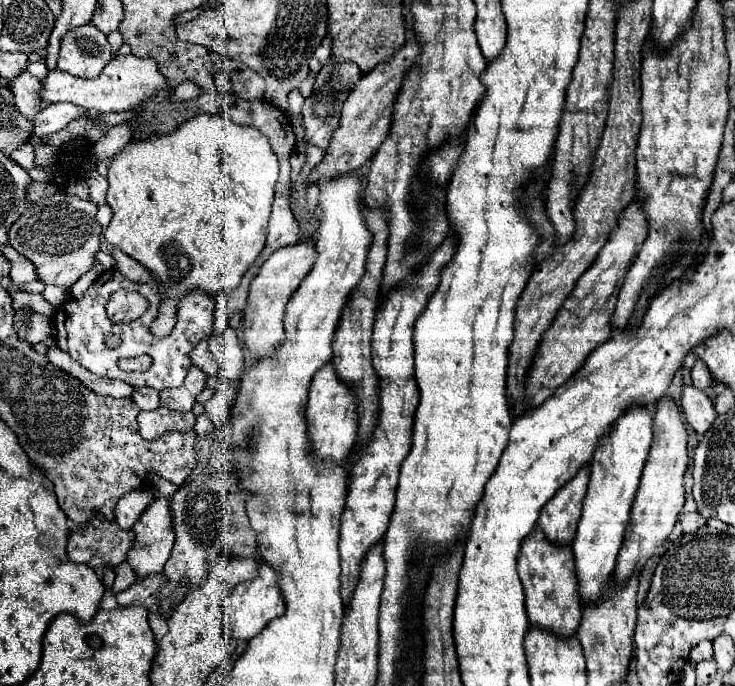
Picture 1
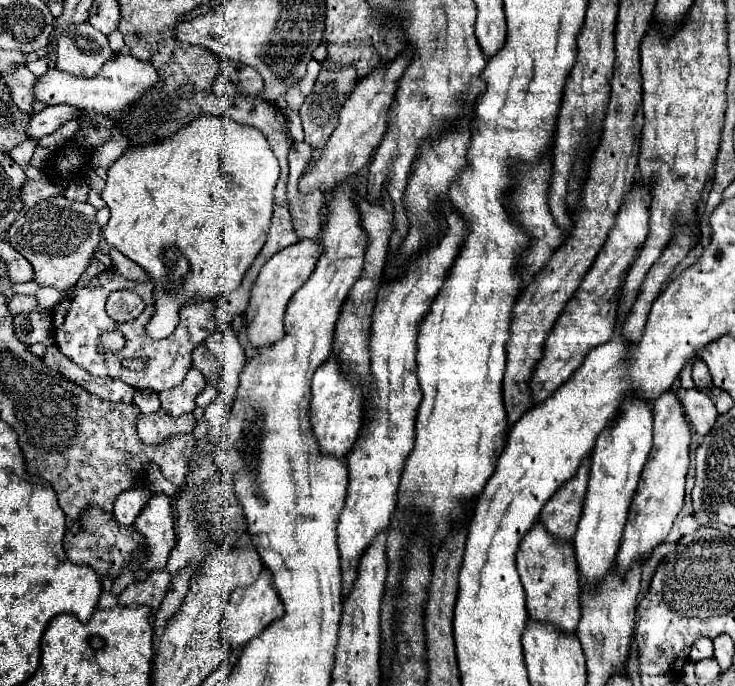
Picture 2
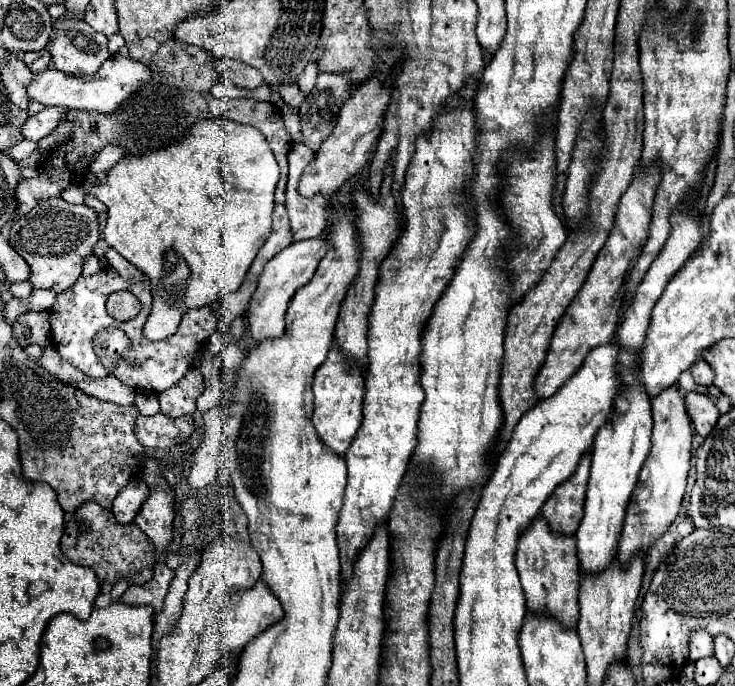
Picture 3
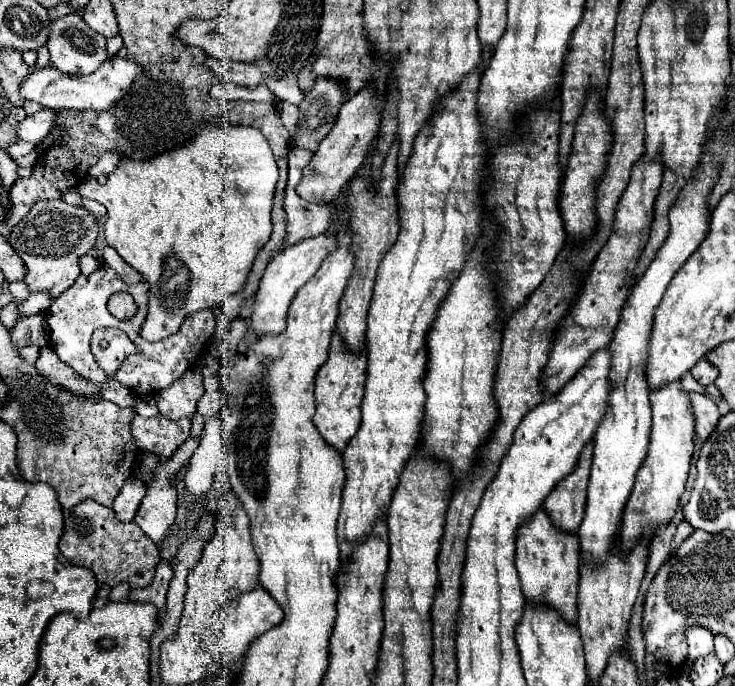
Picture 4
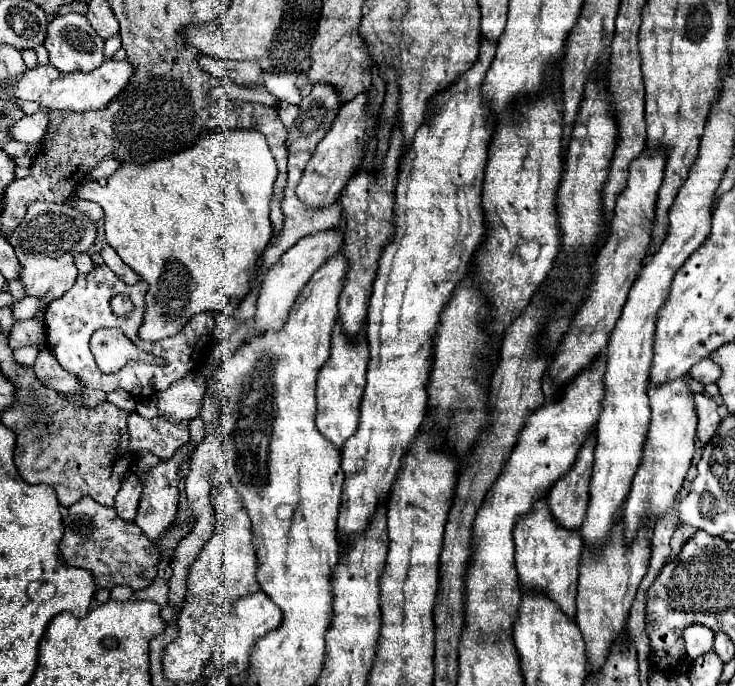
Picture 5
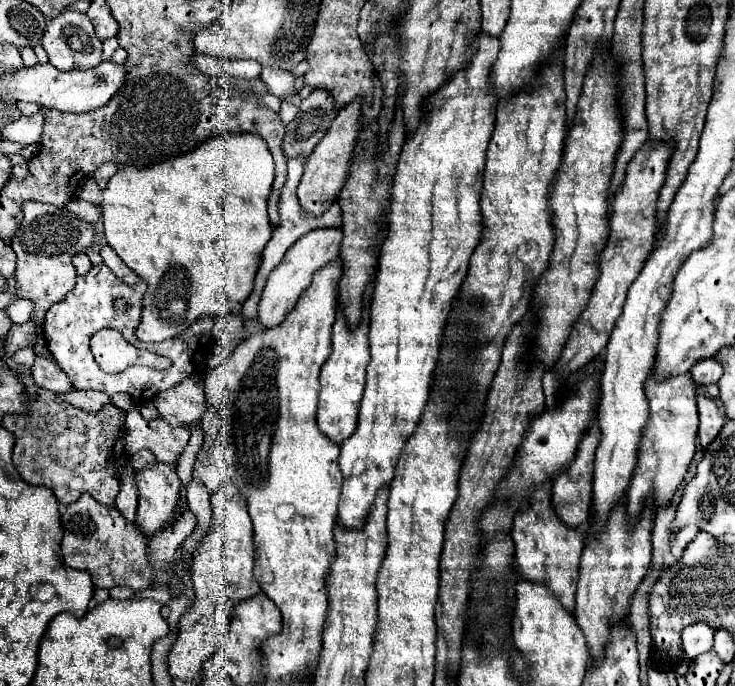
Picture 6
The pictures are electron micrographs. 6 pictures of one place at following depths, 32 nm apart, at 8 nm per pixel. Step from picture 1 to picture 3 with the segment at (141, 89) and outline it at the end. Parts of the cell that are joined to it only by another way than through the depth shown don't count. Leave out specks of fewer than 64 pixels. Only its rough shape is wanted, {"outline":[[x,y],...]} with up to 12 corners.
{"outline":[[128,56],[92,76],[46,68],[26,86],[44,106],[112,112],[152,78]]}

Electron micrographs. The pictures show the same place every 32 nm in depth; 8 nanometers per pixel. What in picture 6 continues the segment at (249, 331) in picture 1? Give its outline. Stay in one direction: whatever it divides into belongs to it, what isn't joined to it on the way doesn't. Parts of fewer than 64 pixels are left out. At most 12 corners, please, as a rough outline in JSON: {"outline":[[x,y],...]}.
{"outline":[[316,228],[270,272],[258,306],[278,326],[314,272],[338,260],[340,228]]}

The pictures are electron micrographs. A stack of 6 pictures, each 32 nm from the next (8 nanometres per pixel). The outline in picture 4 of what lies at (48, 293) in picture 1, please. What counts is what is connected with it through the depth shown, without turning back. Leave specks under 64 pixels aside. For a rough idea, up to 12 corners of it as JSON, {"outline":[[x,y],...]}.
{"outline":[[30,294],[18,304],[18,318],[40,314],[50,306],[48,294]]}

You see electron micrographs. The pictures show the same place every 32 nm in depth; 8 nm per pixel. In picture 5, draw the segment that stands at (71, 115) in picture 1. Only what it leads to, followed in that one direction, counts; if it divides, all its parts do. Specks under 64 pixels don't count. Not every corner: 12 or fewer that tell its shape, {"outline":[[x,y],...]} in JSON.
{"outline":[[48,114],[24,116],[8,134],[24,144],[40,144]]}

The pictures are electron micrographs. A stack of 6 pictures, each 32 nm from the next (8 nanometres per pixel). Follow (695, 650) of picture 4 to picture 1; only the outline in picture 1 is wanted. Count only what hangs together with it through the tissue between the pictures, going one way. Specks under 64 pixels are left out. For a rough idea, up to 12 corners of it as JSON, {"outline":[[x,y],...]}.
{"outline":[[702,640],[692,648],[690,660],[712,658],[712,642]]}

